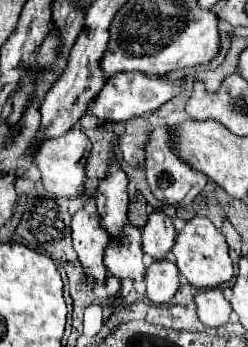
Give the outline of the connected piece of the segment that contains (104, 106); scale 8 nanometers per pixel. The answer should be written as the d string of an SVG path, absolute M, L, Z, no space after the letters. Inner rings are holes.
M124 72L124 74L116 74L114 78L106 80L100 94L90 102L88 112L92 112L96 118L100 118L104 122L124 122L134 116L144 116L148 112L154 112L164 102L168 102L172 96L176 96L178 92L180 92L180 82L166 82L166 80L154 78L154 76Z

